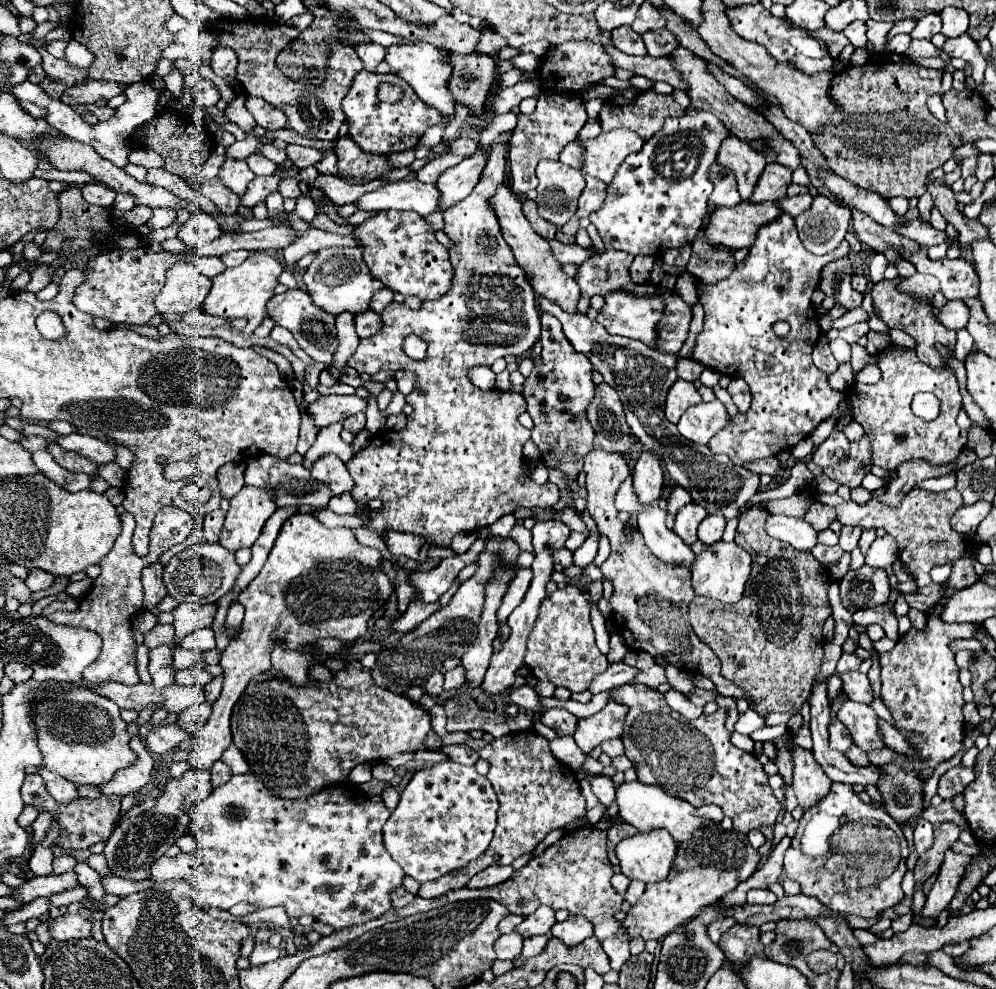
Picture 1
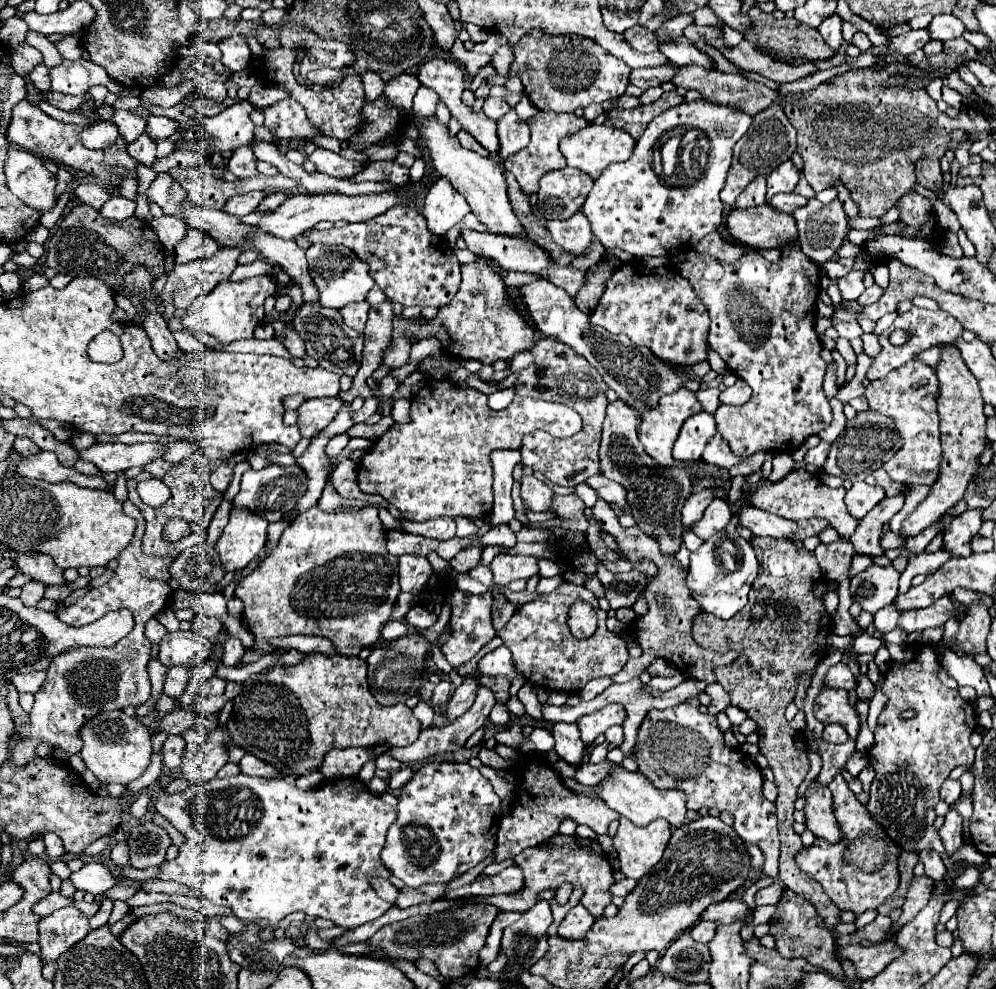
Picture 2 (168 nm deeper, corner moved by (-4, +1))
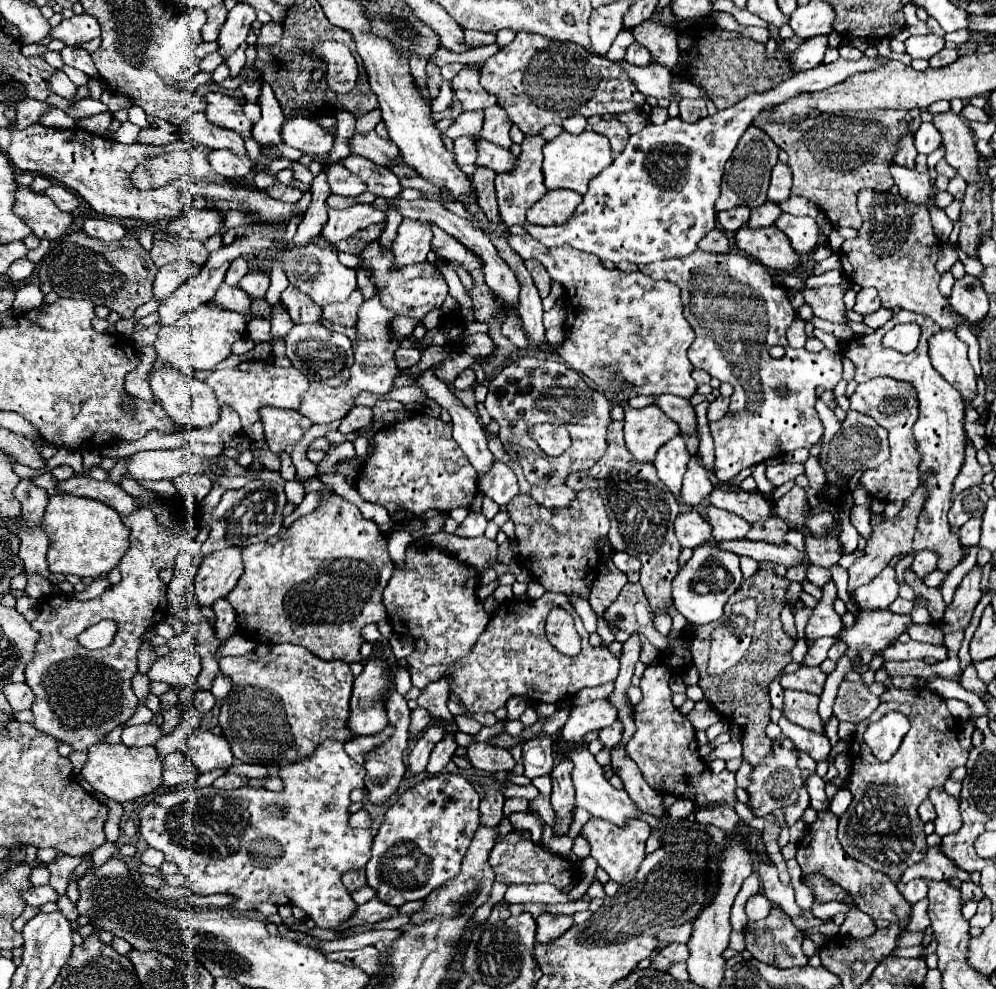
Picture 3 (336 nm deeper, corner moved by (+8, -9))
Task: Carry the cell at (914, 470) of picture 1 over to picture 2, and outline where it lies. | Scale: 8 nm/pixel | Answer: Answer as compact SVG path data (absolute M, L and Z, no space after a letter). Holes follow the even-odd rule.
M885 496L855 528L853 536L849 536L849 542L853 544L855 554L863 556L881 556L883 548L879 546L879 536L883 526L903 508L905 496Z

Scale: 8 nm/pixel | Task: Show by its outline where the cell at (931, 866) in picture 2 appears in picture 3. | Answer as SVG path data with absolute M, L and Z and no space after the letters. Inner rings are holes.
M915 878L909 884L905 884L905 888L903 888L903 896L905 896L905 900L909 904L927 898L927 892L929 892L929 888L927 888L927 884L925 884L923 878Z

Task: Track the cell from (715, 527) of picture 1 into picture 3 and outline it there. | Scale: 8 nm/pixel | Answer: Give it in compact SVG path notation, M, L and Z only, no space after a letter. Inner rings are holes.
M697 510L683 512L677 516L675 534L683 548L695 548L701 542L711 540L711 532L713 532L713 526L709 526L705 516L699 514Z

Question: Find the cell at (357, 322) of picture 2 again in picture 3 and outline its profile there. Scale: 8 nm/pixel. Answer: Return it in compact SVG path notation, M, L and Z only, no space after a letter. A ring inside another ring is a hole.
M355 290L345 302L339 302L337 306L325 306L323 320L341 326L355 326L361 304L363 304L363 296L359 294L359 290Z

